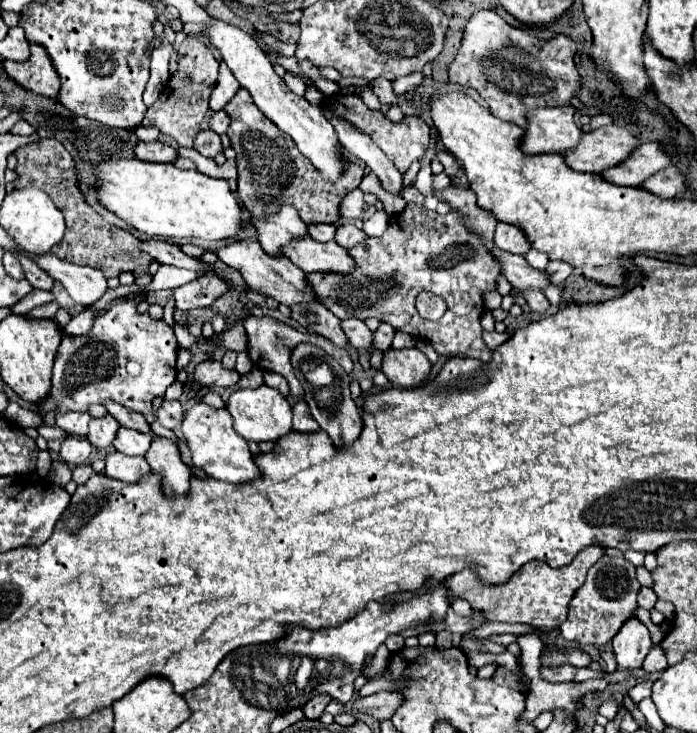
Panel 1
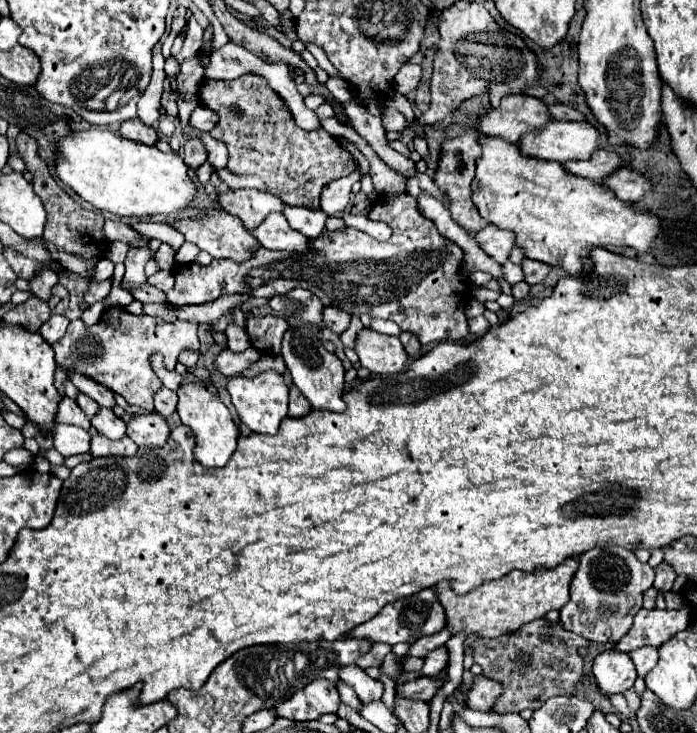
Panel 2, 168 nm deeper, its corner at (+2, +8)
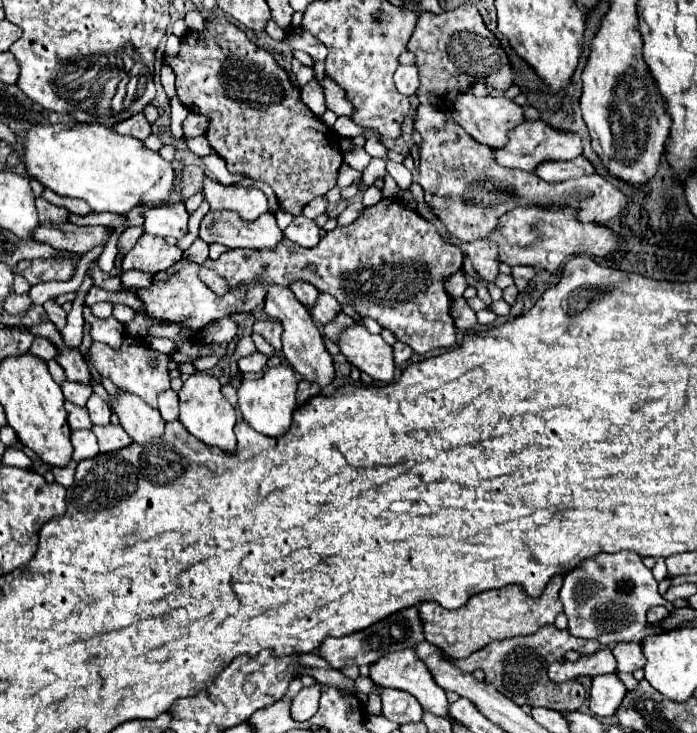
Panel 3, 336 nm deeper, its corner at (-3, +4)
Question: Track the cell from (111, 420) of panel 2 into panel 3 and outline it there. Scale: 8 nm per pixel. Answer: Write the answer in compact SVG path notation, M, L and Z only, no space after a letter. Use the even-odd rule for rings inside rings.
M93 393L87 399L87 409L89 409L89 415L91 415L93 425L107 425L109 423L111 409L109 409L109 405L97 393Z

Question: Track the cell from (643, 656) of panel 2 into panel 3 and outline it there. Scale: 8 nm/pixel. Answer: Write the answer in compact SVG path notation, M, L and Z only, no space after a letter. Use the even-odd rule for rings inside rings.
M639 643L615 645L611 651L615 653L617 671L621 671L621 673L633 673L635 669L641 669L645 665L645 657L643 657Z

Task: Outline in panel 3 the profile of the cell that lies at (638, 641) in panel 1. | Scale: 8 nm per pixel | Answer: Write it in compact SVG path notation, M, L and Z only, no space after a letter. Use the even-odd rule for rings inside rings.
M611 673L611 675L599 675L591 683L589 711L595 717L609 717L609 715L613 715L617 711L619 703L623 701L625 693L627 693L627 689L617 679L615 673Z

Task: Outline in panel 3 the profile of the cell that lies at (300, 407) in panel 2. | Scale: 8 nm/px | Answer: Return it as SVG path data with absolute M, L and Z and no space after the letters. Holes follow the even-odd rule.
M299 381L299 389L297 389L297 405L303 405L305 401L309 401L311 397L319 395L321 389L315 383L309 381Z

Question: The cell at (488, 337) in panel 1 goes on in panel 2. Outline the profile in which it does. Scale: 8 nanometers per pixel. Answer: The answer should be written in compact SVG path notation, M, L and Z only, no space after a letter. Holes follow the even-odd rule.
M474 317L474 319L468 321L468 327L470 327L470 333L474 337L482 337L492 325L486 321L486 317Z

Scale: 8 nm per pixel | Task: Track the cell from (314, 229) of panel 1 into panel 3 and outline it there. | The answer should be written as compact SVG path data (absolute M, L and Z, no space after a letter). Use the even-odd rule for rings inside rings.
M295 217L293 219L293 223L285 229L285 237L287 239L291 239L293 243L297 243L297 245L301 245L301 247L305 247L305 249L311 249L311 247L315 247L317 243L319 243L319 227L317 227L317 223L313 221L313 219L307 219L307 217Z

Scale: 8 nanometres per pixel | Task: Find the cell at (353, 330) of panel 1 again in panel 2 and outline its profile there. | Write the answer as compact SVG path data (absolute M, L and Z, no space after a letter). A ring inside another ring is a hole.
M324 307L324 325L336 333L336 335L342 335L348 325L350 325L350 315L342 309L334 309L334 307Z

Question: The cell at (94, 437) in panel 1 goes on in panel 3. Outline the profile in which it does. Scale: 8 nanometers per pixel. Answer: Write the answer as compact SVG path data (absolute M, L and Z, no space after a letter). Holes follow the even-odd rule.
M63 381L61 383L61 391L63 391L67 401L71 401L71 403L75 403L79 407L83 407L87 403L89 395L93 393L93 389L89 385L79 385L75 381Z

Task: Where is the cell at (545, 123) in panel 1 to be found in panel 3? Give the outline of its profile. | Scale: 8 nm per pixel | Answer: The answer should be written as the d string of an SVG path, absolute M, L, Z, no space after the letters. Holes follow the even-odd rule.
M471 91L467 93L461 93L455 103L453 103L453 109L451 109L451 115L453 115L453 121L459 123L475 141L487 145L487 147L493 147L493 149L499 149L501 145L507 143L507 133L517 127L519 123L523 123L523 109L513 103L511 99L499 95L499 97L475 97Z

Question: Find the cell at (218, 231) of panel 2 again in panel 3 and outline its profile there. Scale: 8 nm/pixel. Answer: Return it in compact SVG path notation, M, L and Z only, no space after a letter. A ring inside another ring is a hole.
M169 201L159 209L145 209L145 231L151 235L181 239L187 233L189 213L183 201Z

